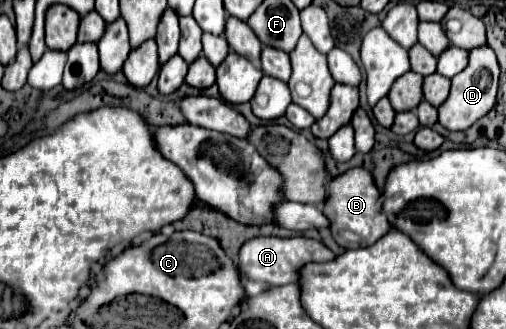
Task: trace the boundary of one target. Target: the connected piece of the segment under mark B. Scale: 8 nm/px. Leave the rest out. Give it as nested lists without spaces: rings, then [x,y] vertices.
[[[349,169],[329,181],[329,195],[323,203],[323,215],[329,219],[329,231],[333,239],[345,247],[367,247],[373,245],[381,235],[389,231],[389,223],[381,215],[381,191],[375,187],[373,177],[367,169]]]

